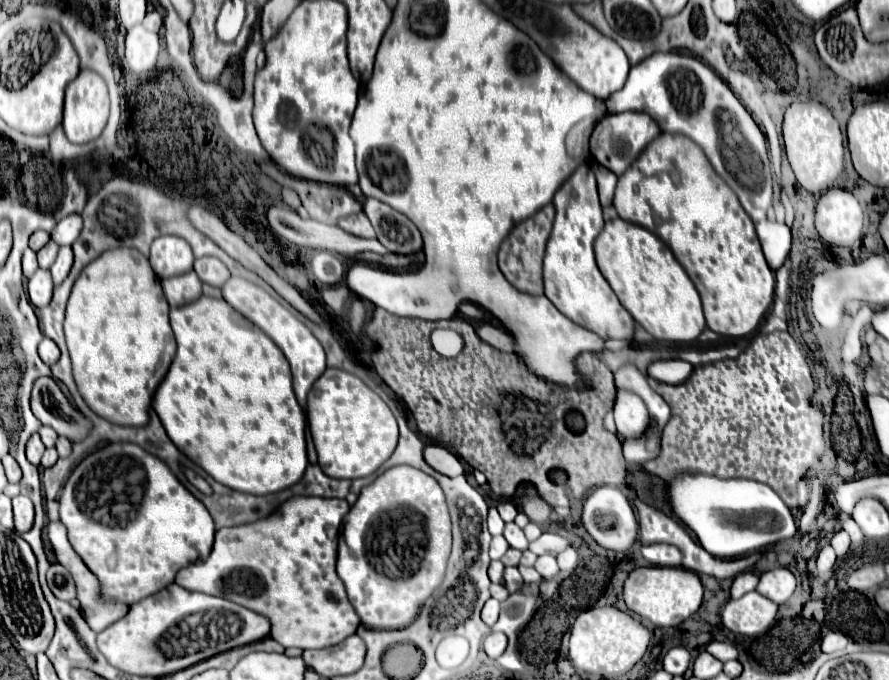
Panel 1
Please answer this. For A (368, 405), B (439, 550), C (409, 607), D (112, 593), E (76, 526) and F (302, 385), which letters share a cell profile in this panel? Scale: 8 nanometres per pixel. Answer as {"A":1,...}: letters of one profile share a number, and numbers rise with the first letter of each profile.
{"A":1,"B":2,"C":2,"D":3,"E":3,"F":4}

